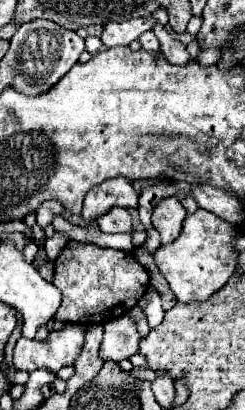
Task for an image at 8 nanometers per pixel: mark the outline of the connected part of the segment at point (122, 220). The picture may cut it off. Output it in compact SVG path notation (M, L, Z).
M112 208L106 216L98 216L96 224L102 232L132 232L132 218L126 208Z

